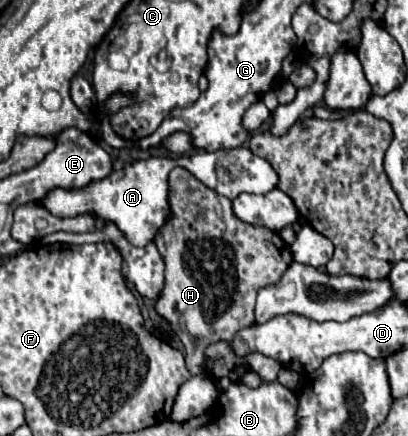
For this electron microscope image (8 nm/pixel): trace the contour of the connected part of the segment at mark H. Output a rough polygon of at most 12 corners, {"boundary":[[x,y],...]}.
{"boundary":[[189,171],[169,173],[155,311],[203,351],[253,325],[293,261]]}

